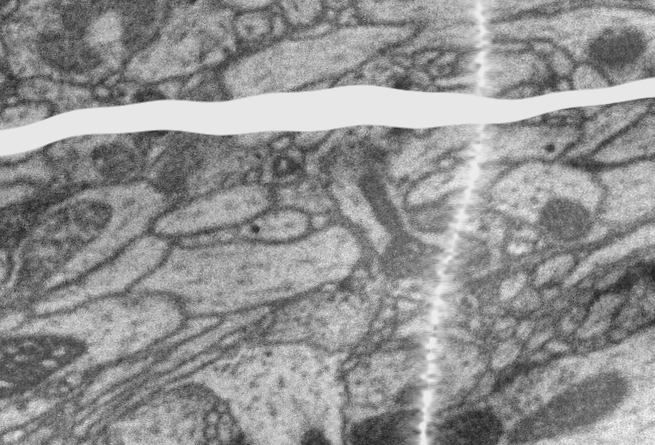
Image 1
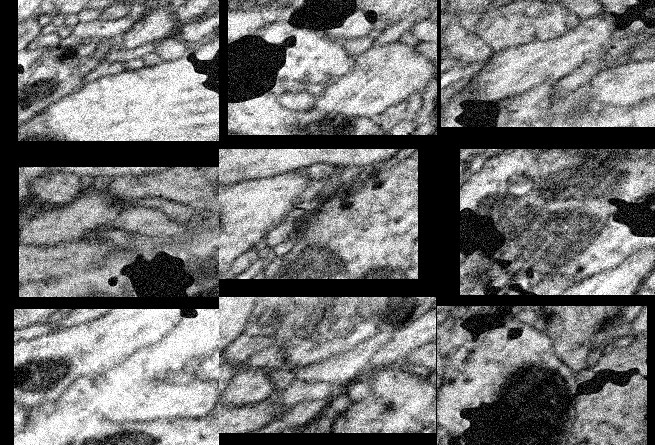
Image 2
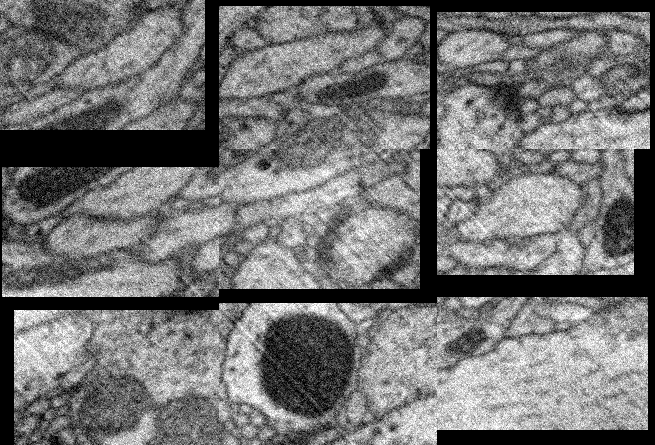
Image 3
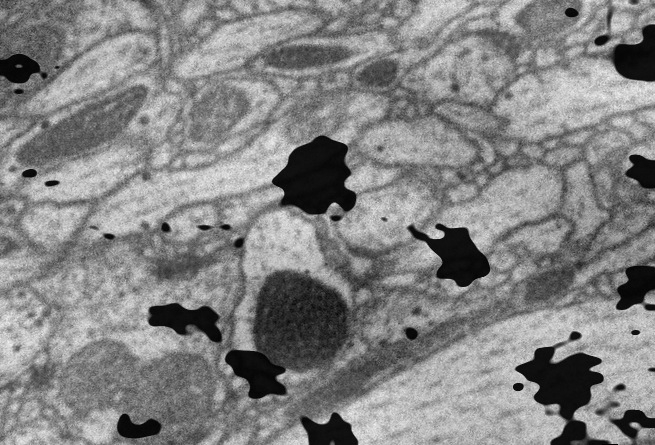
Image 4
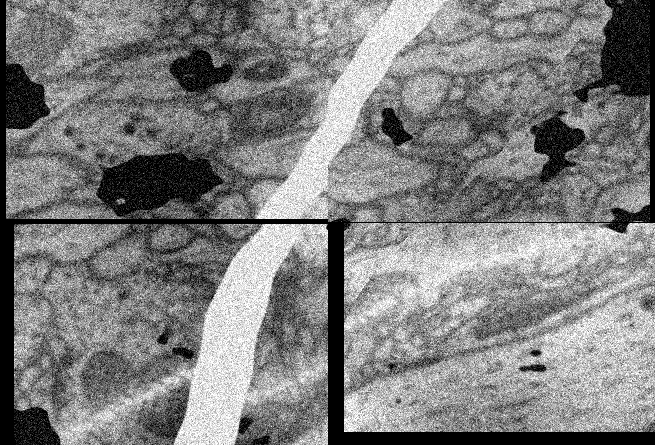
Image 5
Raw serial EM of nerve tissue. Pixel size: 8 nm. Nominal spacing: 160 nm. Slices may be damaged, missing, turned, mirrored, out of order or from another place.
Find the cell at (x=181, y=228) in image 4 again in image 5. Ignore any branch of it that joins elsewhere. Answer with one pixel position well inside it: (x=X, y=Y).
(x=165, y=237)

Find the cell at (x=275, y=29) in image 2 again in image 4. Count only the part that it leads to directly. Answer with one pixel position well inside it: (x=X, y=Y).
(x=428, y=139)

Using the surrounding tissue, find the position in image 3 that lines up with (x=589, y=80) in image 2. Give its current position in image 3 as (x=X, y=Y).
(x=376, y=71)

